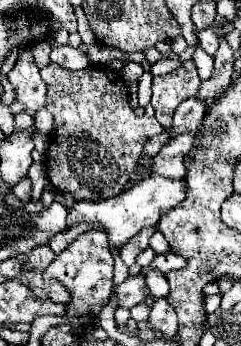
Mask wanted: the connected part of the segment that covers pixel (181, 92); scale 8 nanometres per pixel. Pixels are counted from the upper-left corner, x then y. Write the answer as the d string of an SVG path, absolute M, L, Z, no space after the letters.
M184 61L176 71L152 77L152 107L156 111L156 119L168 131L172 127L172 115L176 107L196 95L200 85L200 77L196 73L196 65L192 61Z

